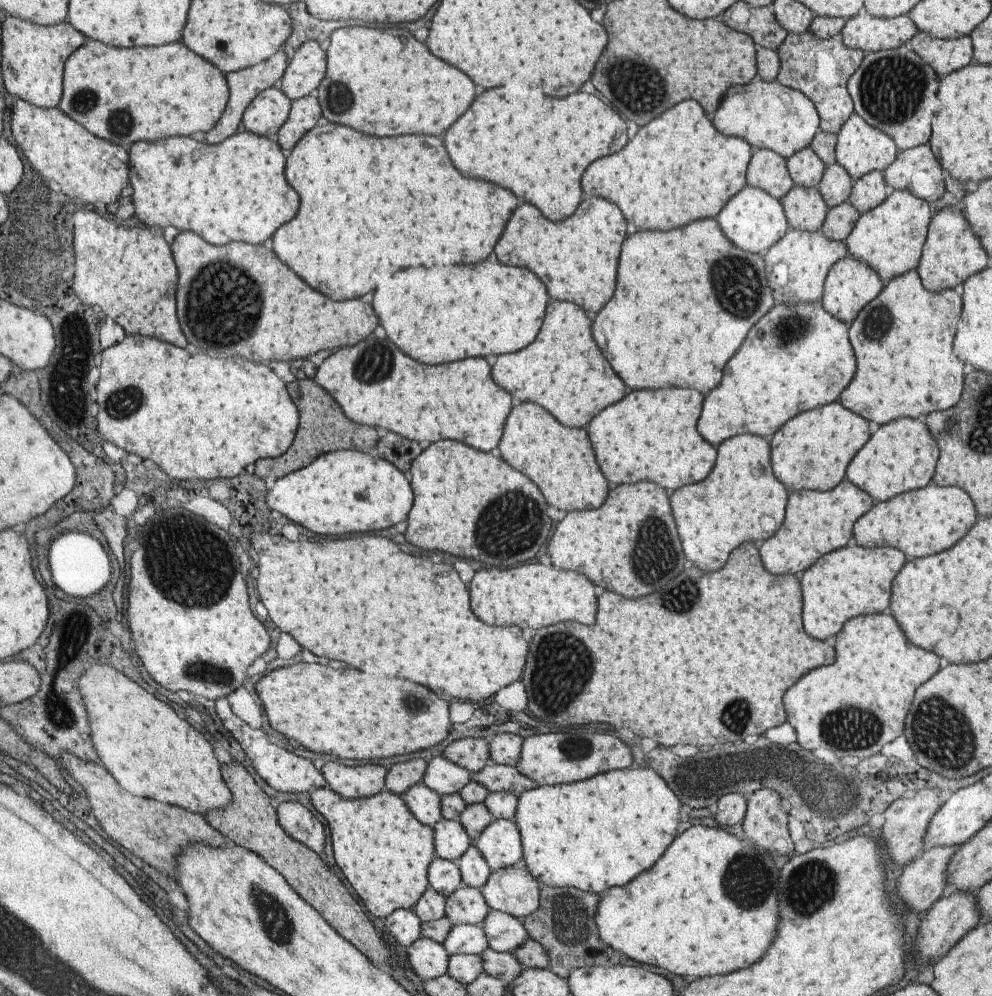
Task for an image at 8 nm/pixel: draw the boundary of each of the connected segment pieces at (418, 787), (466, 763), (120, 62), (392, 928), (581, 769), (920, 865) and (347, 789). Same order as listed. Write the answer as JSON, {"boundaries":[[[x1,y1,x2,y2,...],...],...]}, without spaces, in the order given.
{"boundaries":[[[422,782,412,786,400,795,415,818,428,827,434,827,443,820,443,798]],[[467,737,452,742,444,751,444,757,474,775,491,762,489,742,484,738]],[[87,38,87,43,82,44,82,47,78,48,71,59,67,61,66,70,63,72,63,82,63,100,60,100,58,108,72,120,82,125,84,129,87,129,88,132,95,134,96,137,127,149,132,144,139,142,158,142,158,140,166,140,176,136,202,136,215,128,226,111,228,102,230,102,230,86,227,84,226,74,211,64,210,61,200,57,198,53,192,52,181,41,177,44,118,48]],[[412,909,395,911,383,921,385,926,382,929,388,929,390,936,394,936,394,940,402,947,408,949,423,937,423,922]],[[576,728,578,732,538,734,526,737,517,770,538,785,560,785,578,783,594,776,634,766,630,745,626,745,614,734,591,732]],[[939,845,923,850,902,868,897,890,908,908,928,911,947,893,947,867,959,848,958,845]],[[327,761,321,770,328,787,347,800,366,799,382,792,387,784,386,772,389,771,378,764,344,766]]]}

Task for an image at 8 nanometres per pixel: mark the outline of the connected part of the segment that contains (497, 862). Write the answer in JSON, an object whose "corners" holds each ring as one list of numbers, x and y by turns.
{"corners":[[495,820,472,844,483,854,494,873,512,867,523,859,522,834,512,820]]}

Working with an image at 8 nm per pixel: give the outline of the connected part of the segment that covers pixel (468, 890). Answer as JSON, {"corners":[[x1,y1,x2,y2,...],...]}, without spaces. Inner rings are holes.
{"corners":[[467,885,446,899,446,913,452,925,480,925,490,915,482,890]]}

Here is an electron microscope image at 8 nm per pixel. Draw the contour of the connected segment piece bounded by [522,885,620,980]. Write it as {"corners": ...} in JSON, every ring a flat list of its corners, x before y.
{"corners":[[542,886,537,912,526,916,522,922,529,939,541,943,547,949,549,970,568,979,573,971,581,967,616,967,620,954,606,945,599,936,595,918,598,916,602,896,573,887]]}

